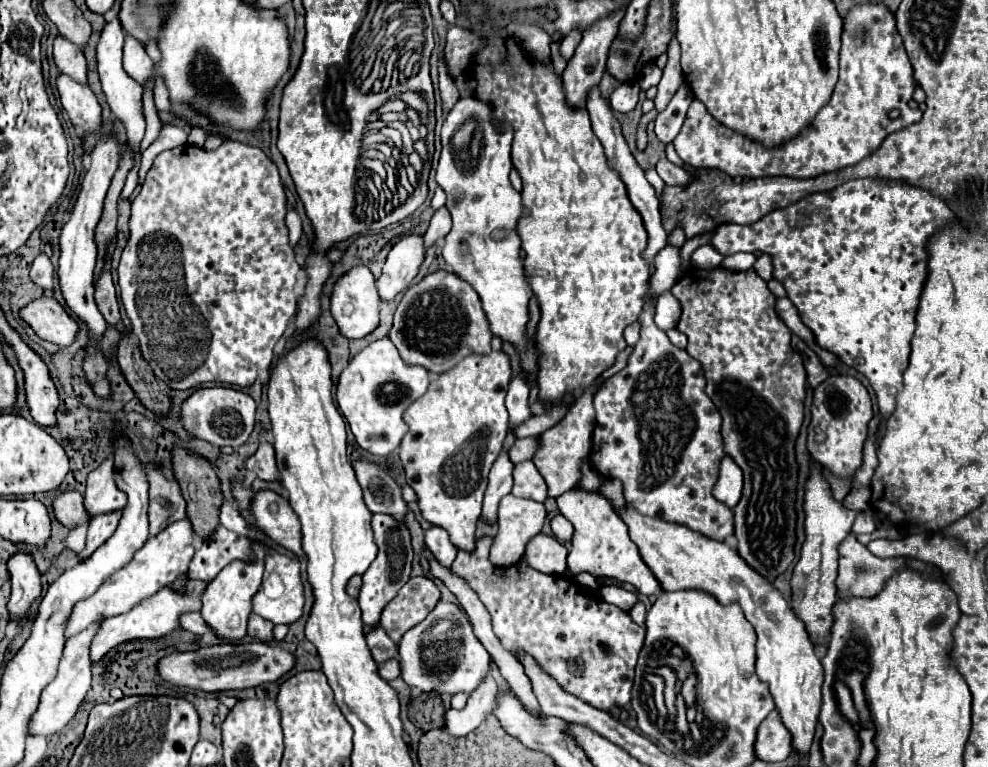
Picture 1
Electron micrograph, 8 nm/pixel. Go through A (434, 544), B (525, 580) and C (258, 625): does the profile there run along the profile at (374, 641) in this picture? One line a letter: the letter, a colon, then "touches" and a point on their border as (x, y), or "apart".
A: apart
B: apart
C: apart

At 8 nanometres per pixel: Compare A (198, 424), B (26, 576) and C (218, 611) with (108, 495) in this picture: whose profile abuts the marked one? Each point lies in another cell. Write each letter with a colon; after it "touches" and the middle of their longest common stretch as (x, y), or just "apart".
A: apart
B: apart
C: apart

